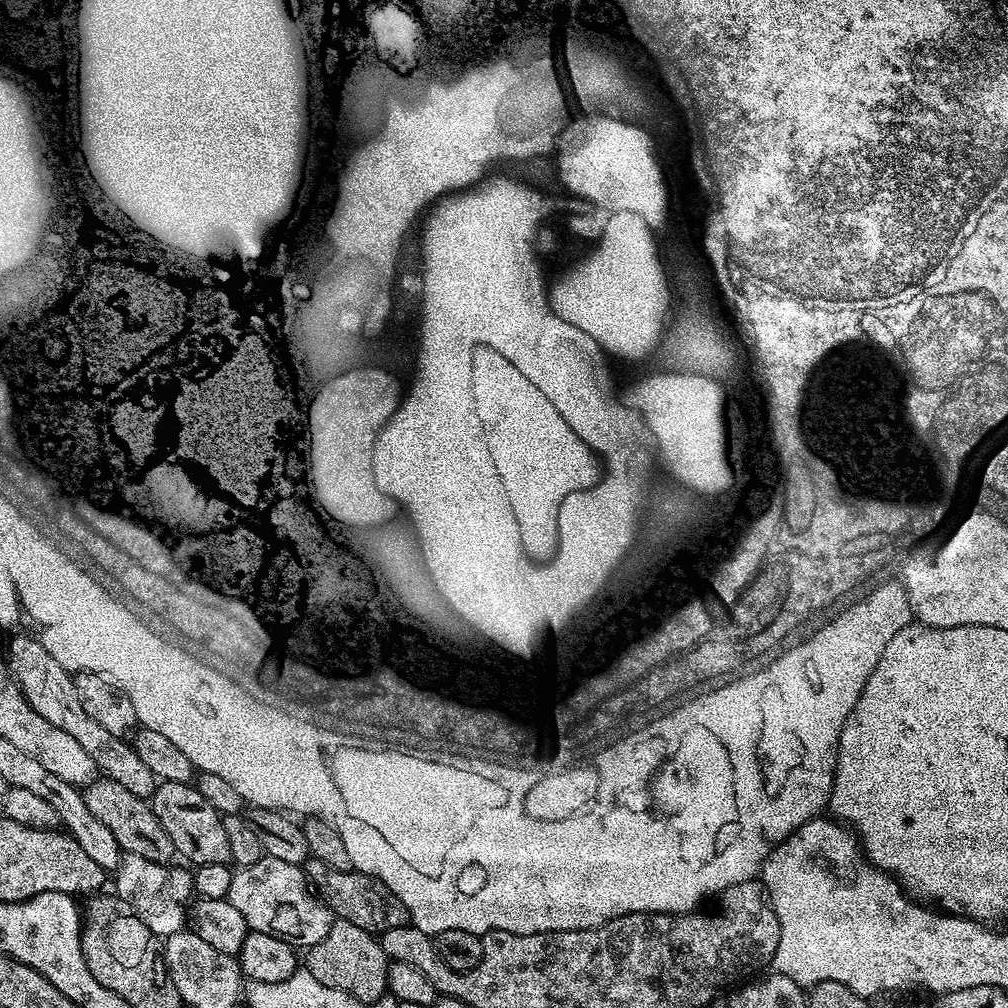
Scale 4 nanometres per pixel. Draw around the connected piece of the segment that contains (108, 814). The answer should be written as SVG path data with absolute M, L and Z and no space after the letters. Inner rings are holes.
M107 778L93 780L83 793L86 806L90 806L90 814L109 828L125 853L140 855L143 859L163 865L169 863L171 856L177 855L176 847L170 842L170 834L162 830L162 822L158 822L148 800L138 798L138 794L130 794L126 786L118 786L118 782Z

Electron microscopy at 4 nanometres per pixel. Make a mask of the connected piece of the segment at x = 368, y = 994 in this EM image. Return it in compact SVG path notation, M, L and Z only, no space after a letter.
M333 919L330 934L307 949L306 956L306 971L314 974L322 986L342 990L369 1006L388 992L389 958L382 950L379 939L373 933L362 930L362 926L354 926L354 922Z

